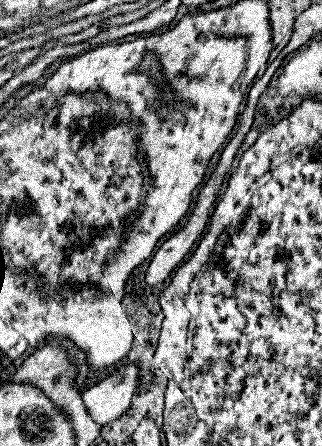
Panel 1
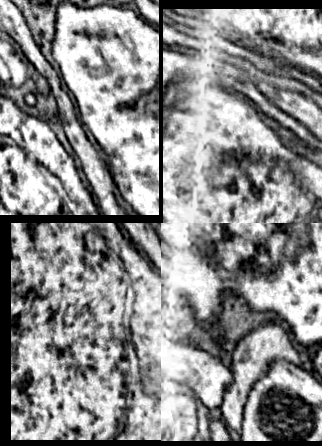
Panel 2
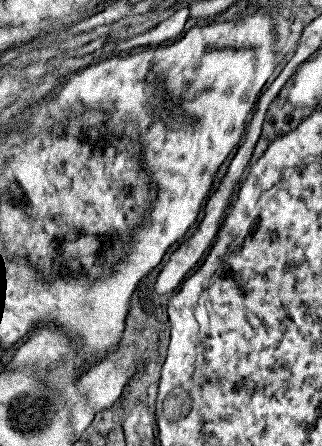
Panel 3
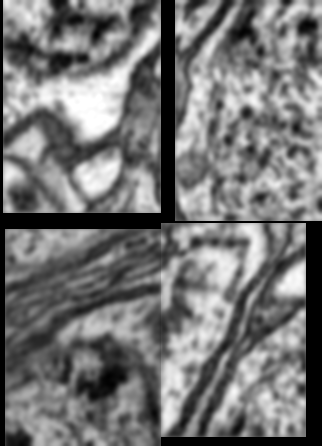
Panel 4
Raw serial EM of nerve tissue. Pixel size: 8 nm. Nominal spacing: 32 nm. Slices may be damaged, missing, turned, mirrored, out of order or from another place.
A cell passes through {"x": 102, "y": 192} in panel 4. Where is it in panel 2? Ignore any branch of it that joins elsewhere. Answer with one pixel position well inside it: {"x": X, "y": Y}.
{"x": 202, "y": 373}

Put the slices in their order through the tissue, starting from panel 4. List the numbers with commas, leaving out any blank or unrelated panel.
4, 1, 3, 2

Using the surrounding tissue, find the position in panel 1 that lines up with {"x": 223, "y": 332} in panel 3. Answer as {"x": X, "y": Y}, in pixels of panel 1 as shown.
{"x": 215, "y": 322}

